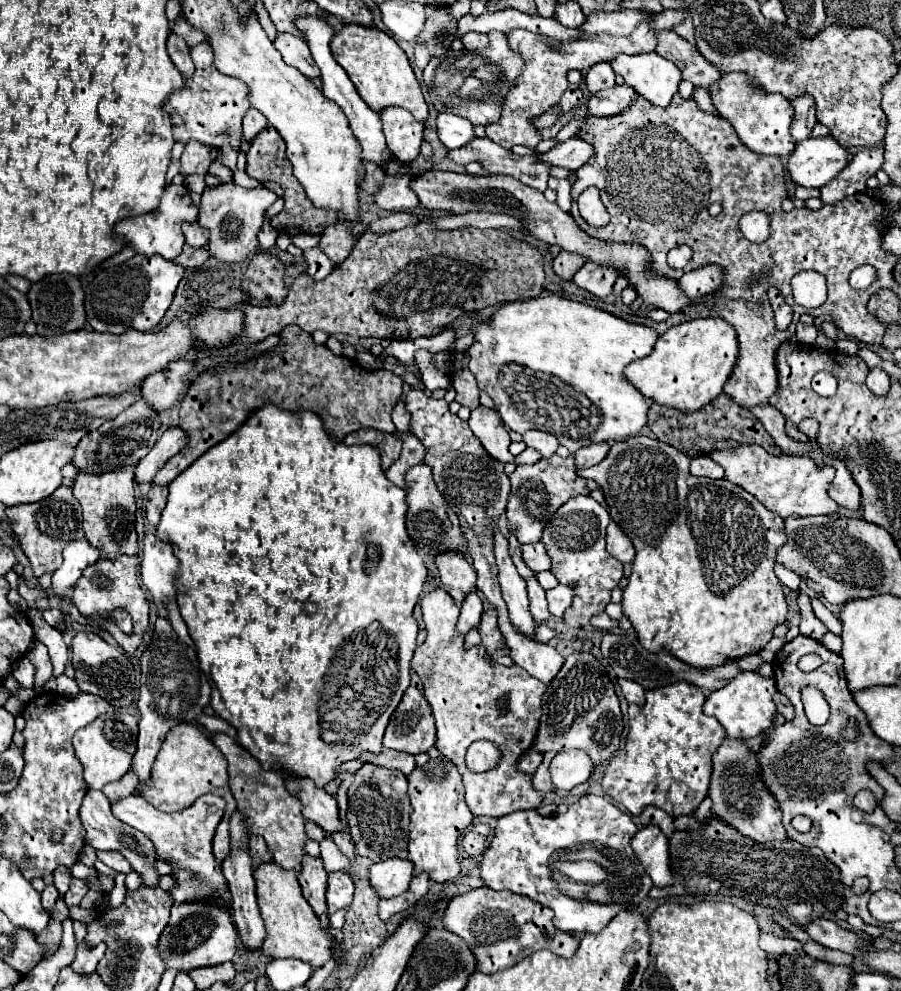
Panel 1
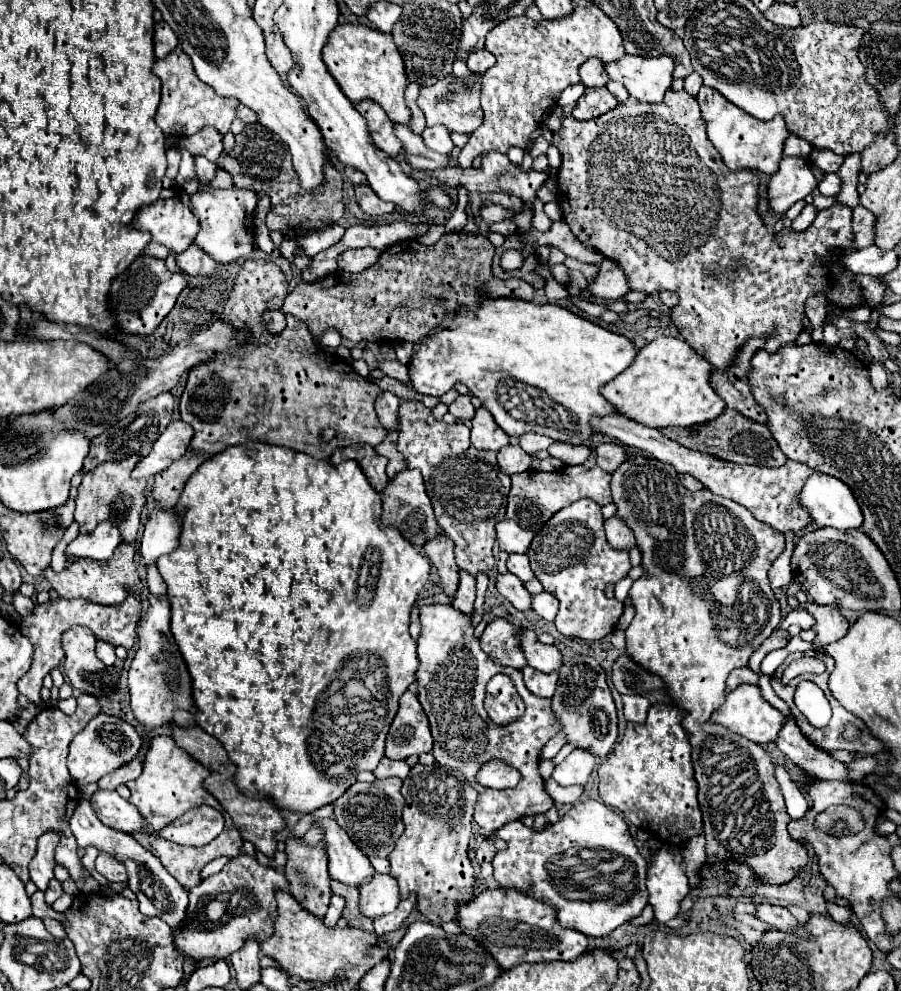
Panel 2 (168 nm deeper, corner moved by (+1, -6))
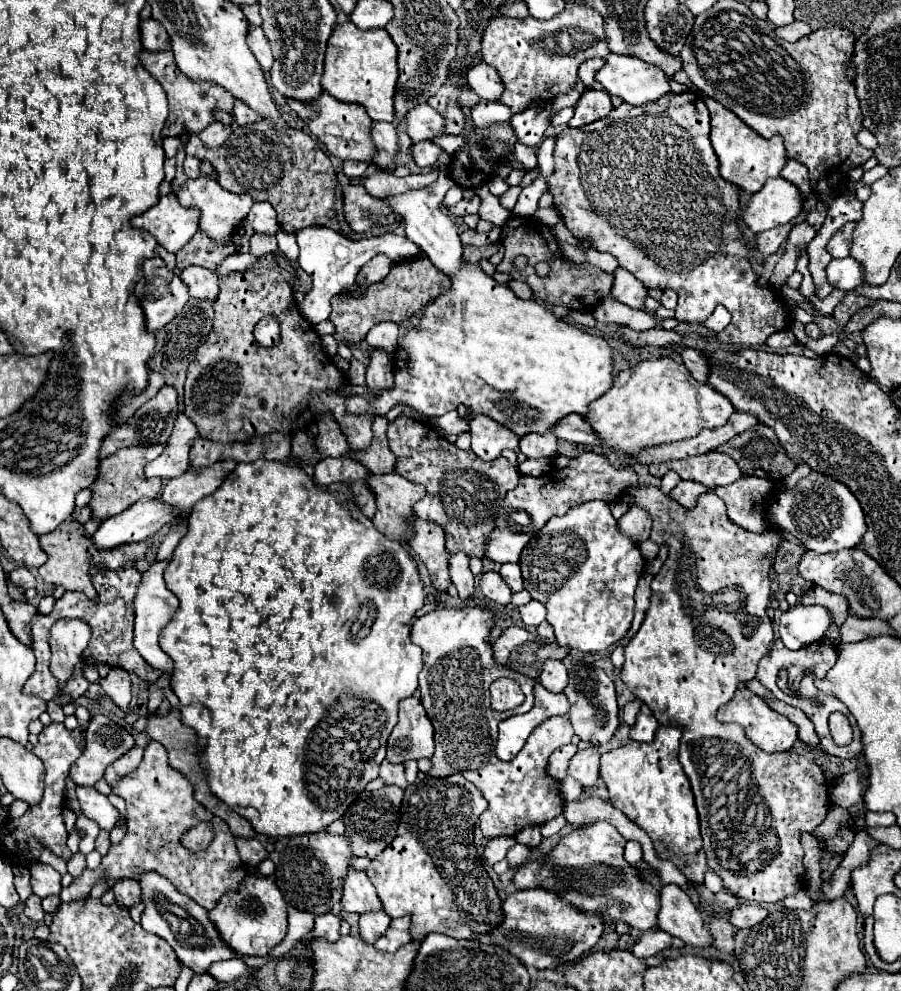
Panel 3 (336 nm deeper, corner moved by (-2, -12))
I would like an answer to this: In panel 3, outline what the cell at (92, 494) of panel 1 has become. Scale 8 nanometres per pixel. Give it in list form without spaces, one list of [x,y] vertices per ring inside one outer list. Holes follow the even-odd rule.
[[[157,445],[157,447],[129,447],[129,449],[121,449],[115,455],[103,459],[99,463],[99,475],[97,475],[95,483],[91,485],[91,501],[87,505],[91,509],[91,519],[101,523],[111,515],[129,509],[141,497],[157,499],[161,495],[163,483],[161,483],[161,479],[145,479],[143,467],[145,467],[147,461],[159,457],[161,451],[163,451],[163,445]]]

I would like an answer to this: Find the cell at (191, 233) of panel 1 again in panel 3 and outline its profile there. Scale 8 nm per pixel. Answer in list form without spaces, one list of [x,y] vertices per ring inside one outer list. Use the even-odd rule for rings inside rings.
[[[185,267],[179,277],[189,287],[189,295],[195,299],[215,299],[219,293],[217,275],[205,267]]]

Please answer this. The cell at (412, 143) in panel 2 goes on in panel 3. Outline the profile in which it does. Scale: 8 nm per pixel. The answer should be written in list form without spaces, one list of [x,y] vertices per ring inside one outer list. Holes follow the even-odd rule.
[[[375,123],[373,125],[373,141],[377,143],[377,159],[373,163],[393,171],[395,169],[395,157],[401,151],[397,127],[393,123]]]

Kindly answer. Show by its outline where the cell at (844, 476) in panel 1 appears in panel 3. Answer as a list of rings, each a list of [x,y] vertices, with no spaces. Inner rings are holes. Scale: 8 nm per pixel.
[[[809,473],[793,491],[781,491],[773,499],[773,529],[775,525],[817,553],[857,547],[867,531],[865,515],[855,495],[843,483],[821,473]]]

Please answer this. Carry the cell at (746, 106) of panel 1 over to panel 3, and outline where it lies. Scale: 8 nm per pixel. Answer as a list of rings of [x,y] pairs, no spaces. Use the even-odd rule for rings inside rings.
[[[707,97],[705,105],[711,113],[711,143],[713,143],[717,157],[719,157],[721,177],[735,183],[743,191],[757,193],[765,185],[765,181],[769,177],[777,177],[787,163],[783,137],[781,135],[773,135],[771,139],[761,137],[759,133],[749,129],[749,125],[741,123],[741,119],[737,119],[737,115],[733,115],[733,111],[723,107],[715,99]]]

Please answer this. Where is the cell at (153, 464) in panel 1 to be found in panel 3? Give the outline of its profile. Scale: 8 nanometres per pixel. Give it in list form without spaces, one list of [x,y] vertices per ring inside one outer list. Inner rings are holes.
[[[181,413],[163,453],[145,465],[145,477],[169,481],[183,475],[189,469],[189,449],[197,437],[197,427]]]

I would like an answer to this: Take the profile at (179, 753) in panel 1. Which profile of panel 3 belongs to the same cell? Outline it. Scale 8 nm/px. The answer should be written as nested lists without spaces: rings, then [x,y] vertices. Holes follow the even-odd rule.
[[[151,741],[145,747],[141,767],[137,767],[137,771],[133,771],[129,779],[113,787],[113,793],[121,795],[127,801],[127,833],[121,839],[121,843],[109,849],[99,869],[85,869],[85,873],[79,879],[75,879],[69,887],[61,889],[61,901],[85,899],[95,881],[103,875],[107,875],[109,887],[113,887],[113,883],[119,879],[139,879],[139,873],[143,871],[157,871],[163,877],[167,877],[181,893],[195,899],[201,907],[213,909],[217,905],[217,899],[225,891],[237,889],[237,883],[241,883],[241,879],[247,875],[243,871],[243,863],[237,853],[235,837],[231,835],[229,825],[223,819],[217,819],[213,813],[209,813],[201,803],[193,799],[193,785],[185,775],[181,775],[177,769],[169,765],[167,751],[161,743]],[[203,819],[213,821],[215,841],[207,847],[207,851],[201,853],[193,853],[181,847],[179,839],[183,831],[187,831]]]

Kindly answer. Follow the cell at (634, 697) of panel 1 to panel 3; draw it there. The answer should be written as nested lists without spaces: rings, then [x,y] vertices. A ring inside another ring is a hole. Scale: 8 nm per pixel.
[[[641,705],[639,713],[637,713],[637,719],[635,719],[635,723],[631,725],[631,739],[649,743],[649,741],[653,741],[657,727],[659,727],[659,723],[657,723],[657,719],[653,717],[651,709],[649,709],[647,705]]]

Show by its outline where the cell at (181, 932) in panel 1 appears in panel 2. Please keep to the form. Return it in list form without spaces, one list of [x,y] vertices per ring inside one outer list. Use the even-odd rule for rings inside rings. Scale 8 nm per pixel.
[[[238,855],[236,859],[228,861],[220,873],[206,877],[190,891],[190,905],[184,927],[174,935],[178,951],[190,955],[194,961],[202,961],[206,957],[226,959],[248,939],[258,943],[268,939],[276,919],[276,889],[288,889],[284,873],[264,867],[248,855]],[[224,893],[230,897],[224,897]]]

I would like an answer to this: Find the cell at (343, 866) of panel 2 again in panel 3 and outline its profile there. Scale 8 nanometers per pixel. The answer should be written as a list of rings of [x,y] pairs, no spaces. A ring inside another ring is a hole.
[[[353,867],[347,869],[343,881],[341,905],[345,911],[353,911],[353,913],[381,909],[381,899],[377,897],[377,891],[373,889],[373,883],[365,871],[357,871]]]

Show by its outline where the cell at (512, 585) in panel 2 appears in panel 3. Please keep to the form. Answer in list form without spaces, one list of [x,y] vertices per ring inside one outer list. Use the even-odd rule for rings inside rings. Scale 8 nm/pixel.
[[[489,571],[489,573],[483,573],[481,575],[481,591],[487,599],[499,603],[499,605],[509,605],[511,603],[511,595],[513,591],[509,589],[509,585],[501,579],[499,573],[495,571]]]

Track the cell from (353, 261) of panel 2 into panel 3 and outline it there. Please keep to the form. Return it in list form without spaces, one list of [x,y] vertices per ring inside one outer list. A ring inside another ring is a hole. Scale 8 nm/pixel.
[[[375,255],[369,263],[365,263],[363,267],[361,267],[361,271],[357,273],[357,285],[363,285],[363,287],[367,287],[367,285],[371,285],[371,283],[375,283],[375,281],[381,281],[387,273],[389,273],[389,269],[391,269],[391,259],[389,257],[385,257],[385,255]]]

